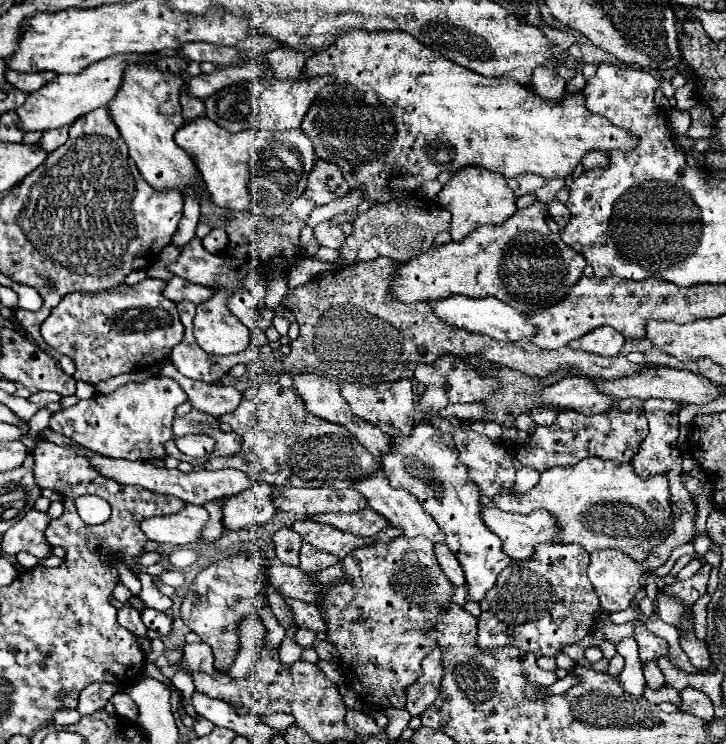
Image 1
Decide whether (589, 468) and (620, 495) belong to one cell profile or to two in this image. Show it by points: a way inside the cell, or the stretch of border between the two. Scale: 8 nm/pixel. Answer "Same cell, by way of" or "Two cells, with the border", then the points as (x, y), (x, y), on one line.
Same cell, by way of (601, 494)

